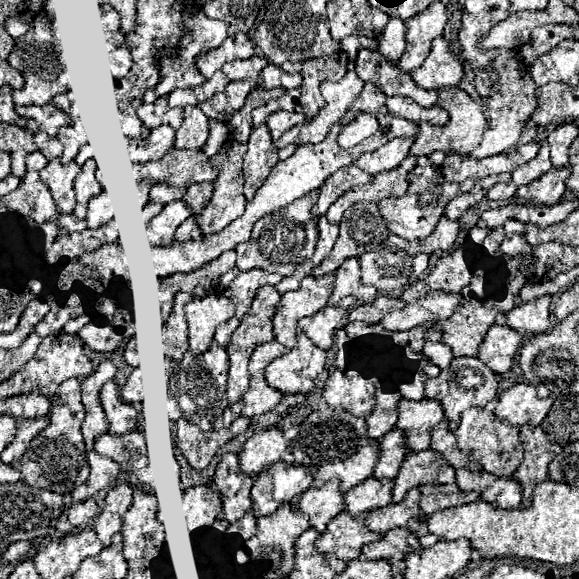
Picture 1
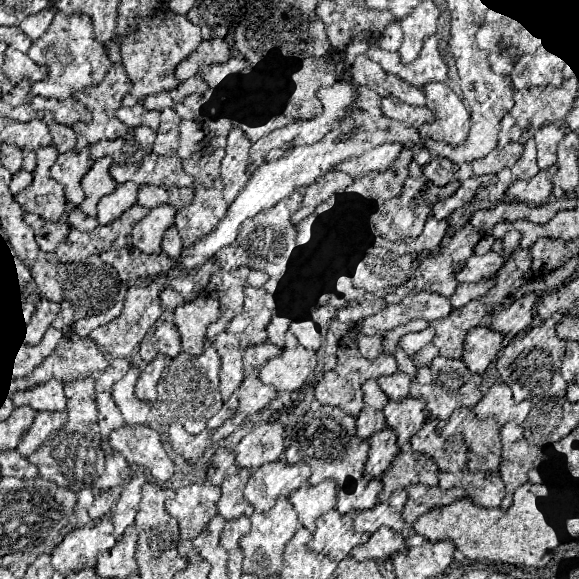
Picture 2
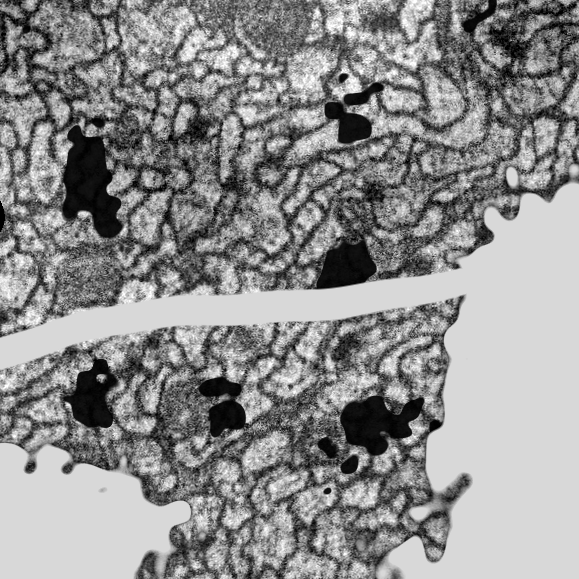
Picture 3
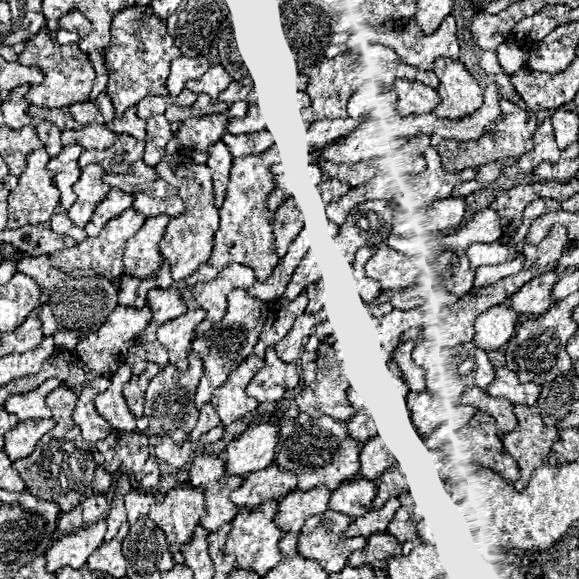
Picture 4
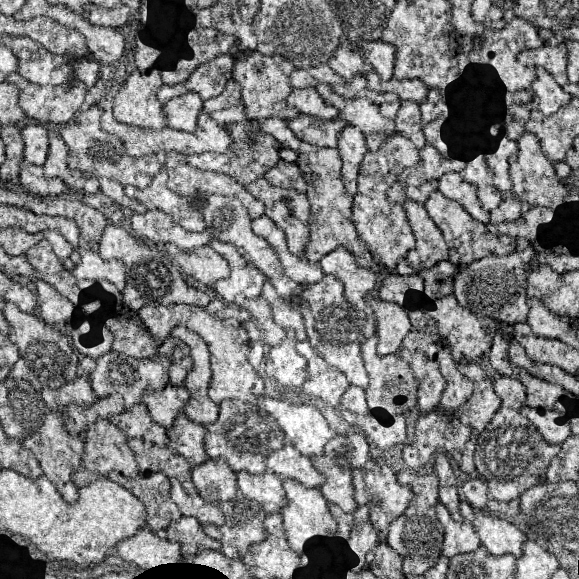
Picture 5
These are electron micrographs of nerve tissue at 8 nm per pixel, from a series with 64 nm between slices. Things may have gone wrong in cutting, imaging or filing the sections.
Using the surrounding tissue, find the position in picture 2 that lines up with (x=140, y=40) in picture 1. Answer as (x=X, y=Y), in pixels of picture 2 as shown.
(x=115, y=45)

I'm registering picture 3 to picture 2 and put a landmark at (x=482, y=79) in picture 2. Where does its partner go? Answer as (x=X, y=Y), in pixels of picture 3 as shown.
(x=480, y=67)

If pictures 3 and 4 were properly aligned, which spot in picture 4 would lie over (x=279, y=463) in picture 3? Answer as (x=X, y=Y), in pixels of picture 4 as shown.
(x=261, y=469)

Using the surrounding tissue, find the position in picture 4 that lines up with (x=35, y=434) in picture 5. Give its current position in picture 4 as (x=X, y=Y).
(x=552, y=422)

